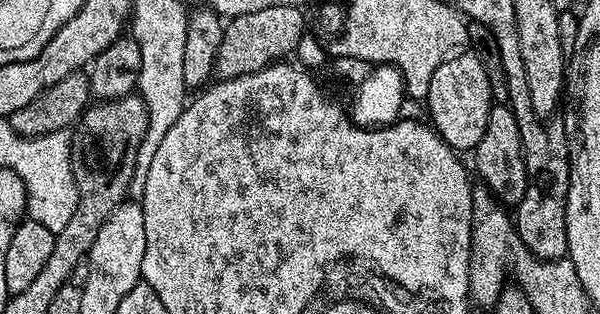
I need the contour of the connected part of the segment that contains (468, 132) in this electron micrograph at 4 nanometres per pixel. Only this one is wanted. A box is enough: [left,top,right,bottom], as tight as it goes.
[424,51,492,151]

